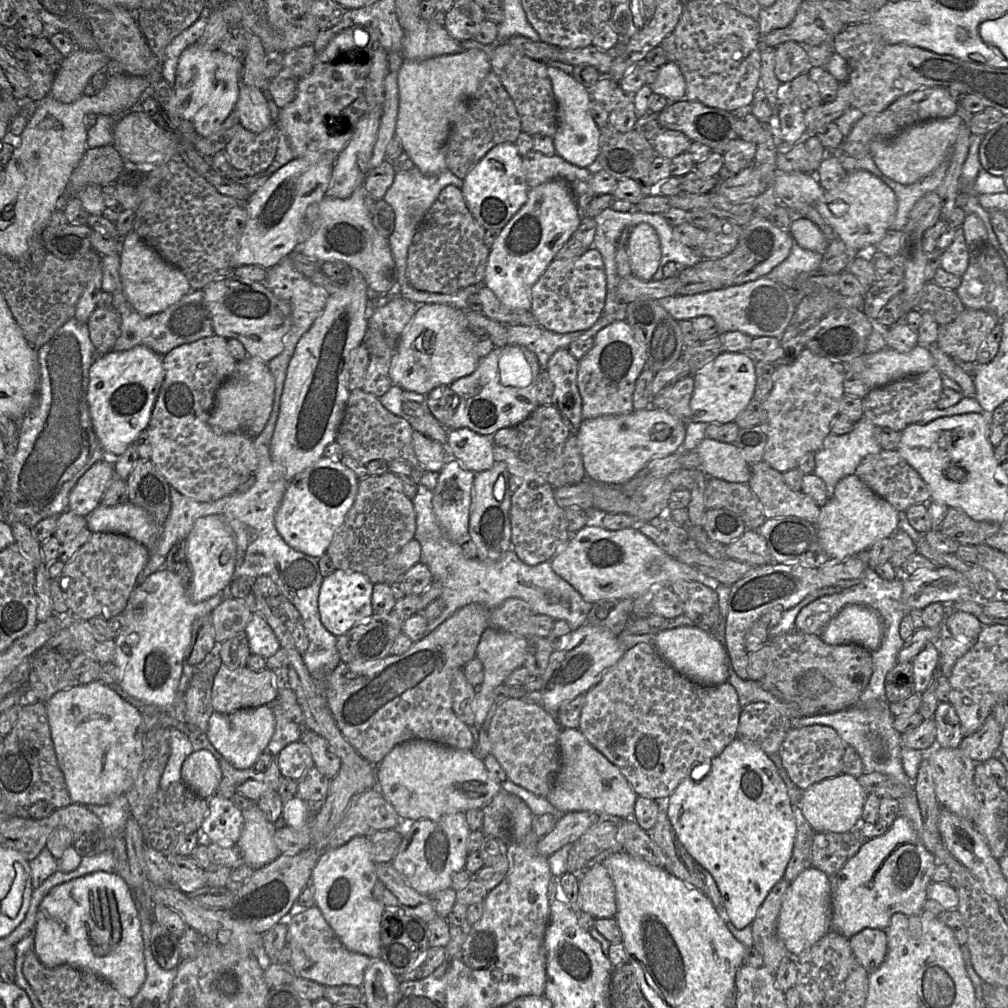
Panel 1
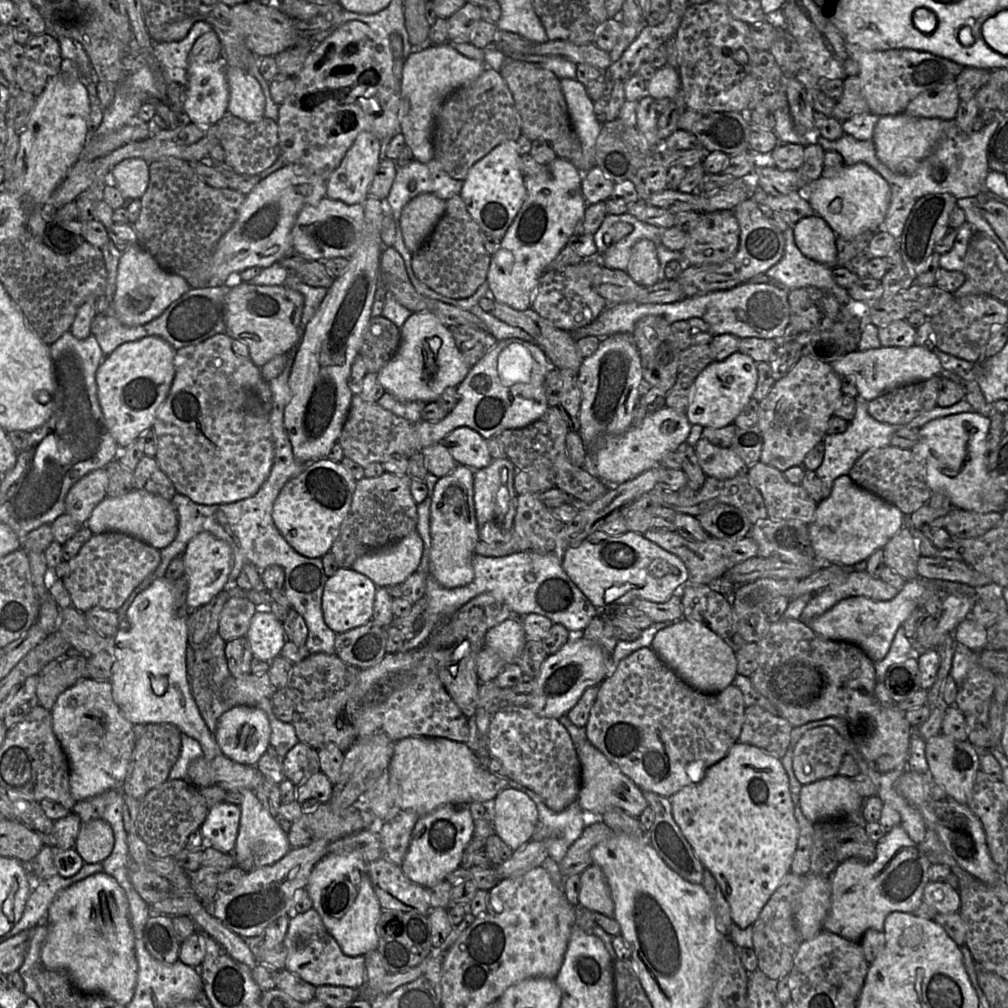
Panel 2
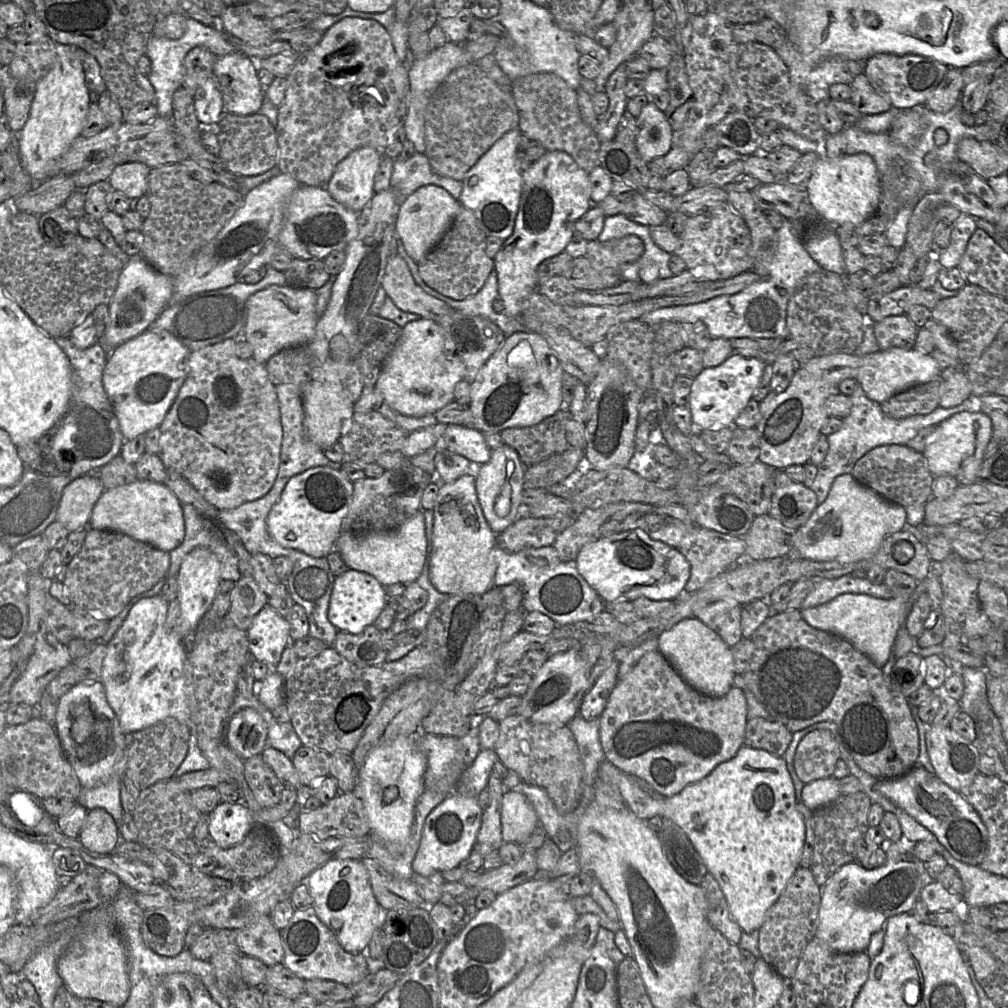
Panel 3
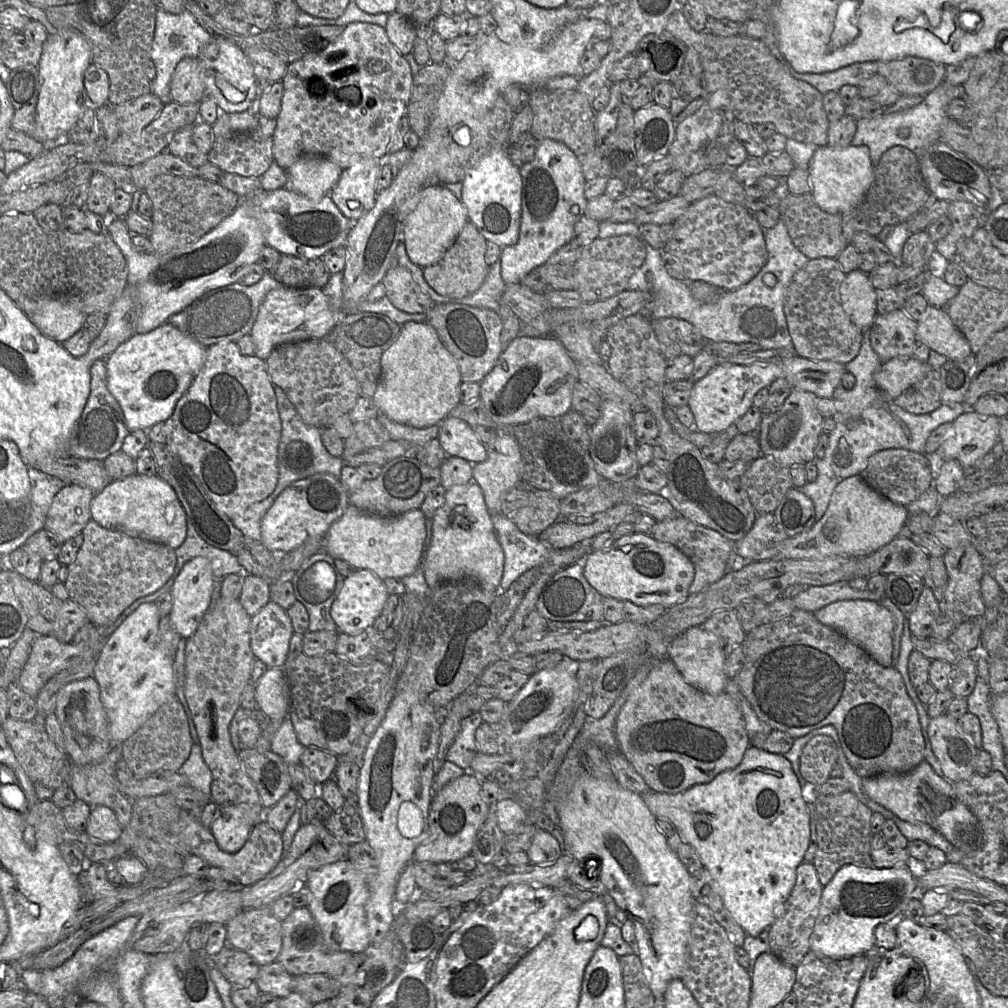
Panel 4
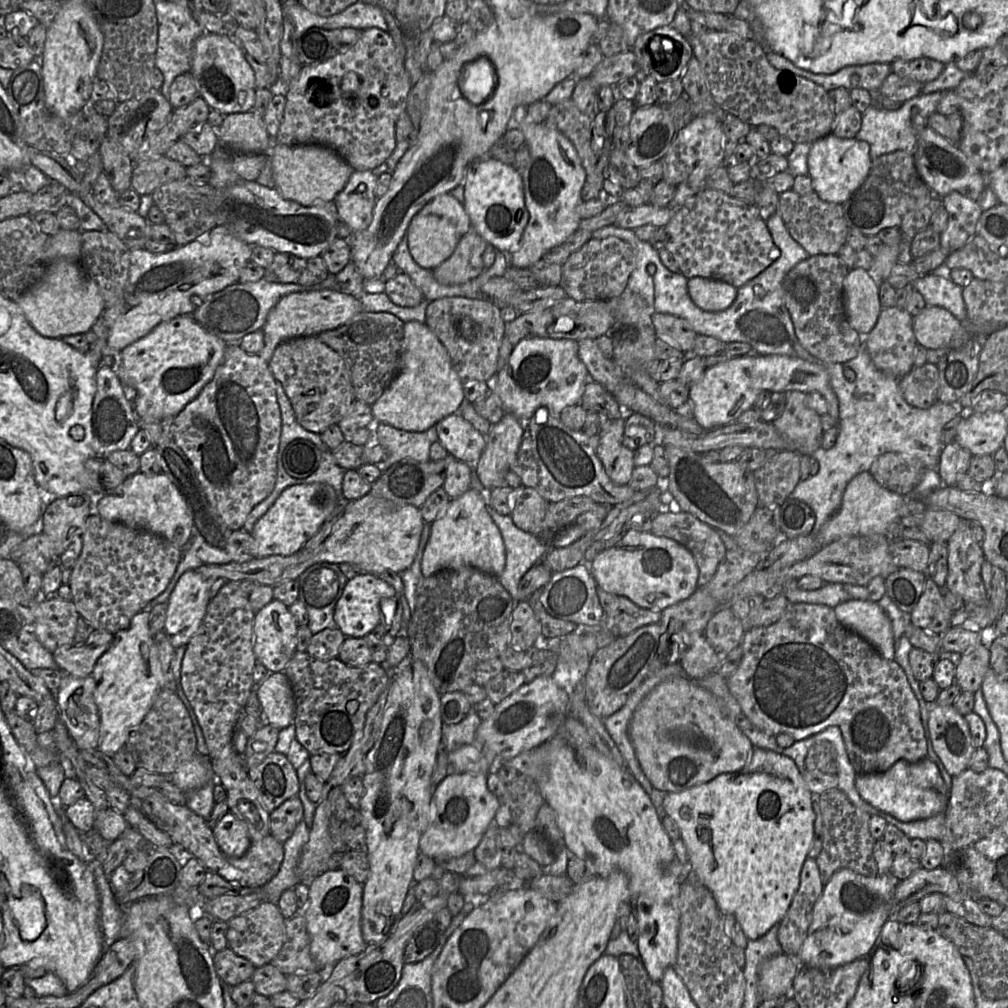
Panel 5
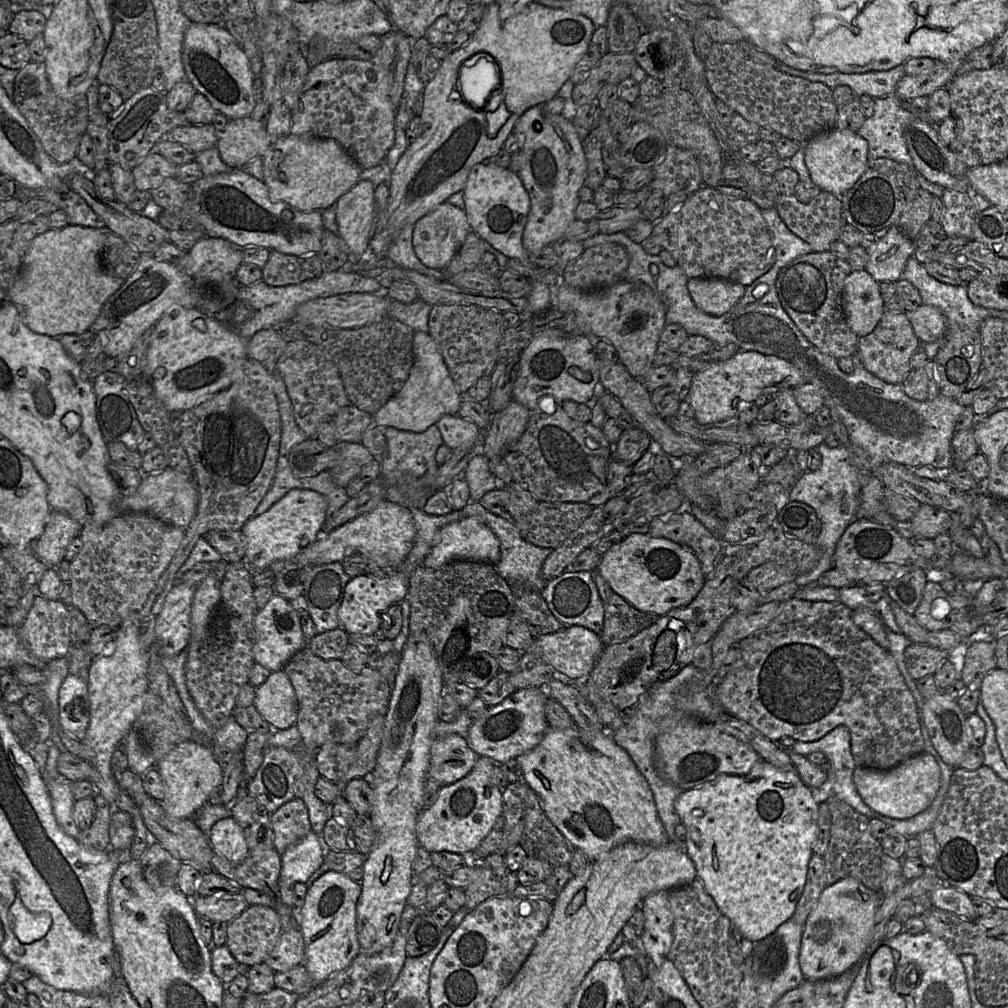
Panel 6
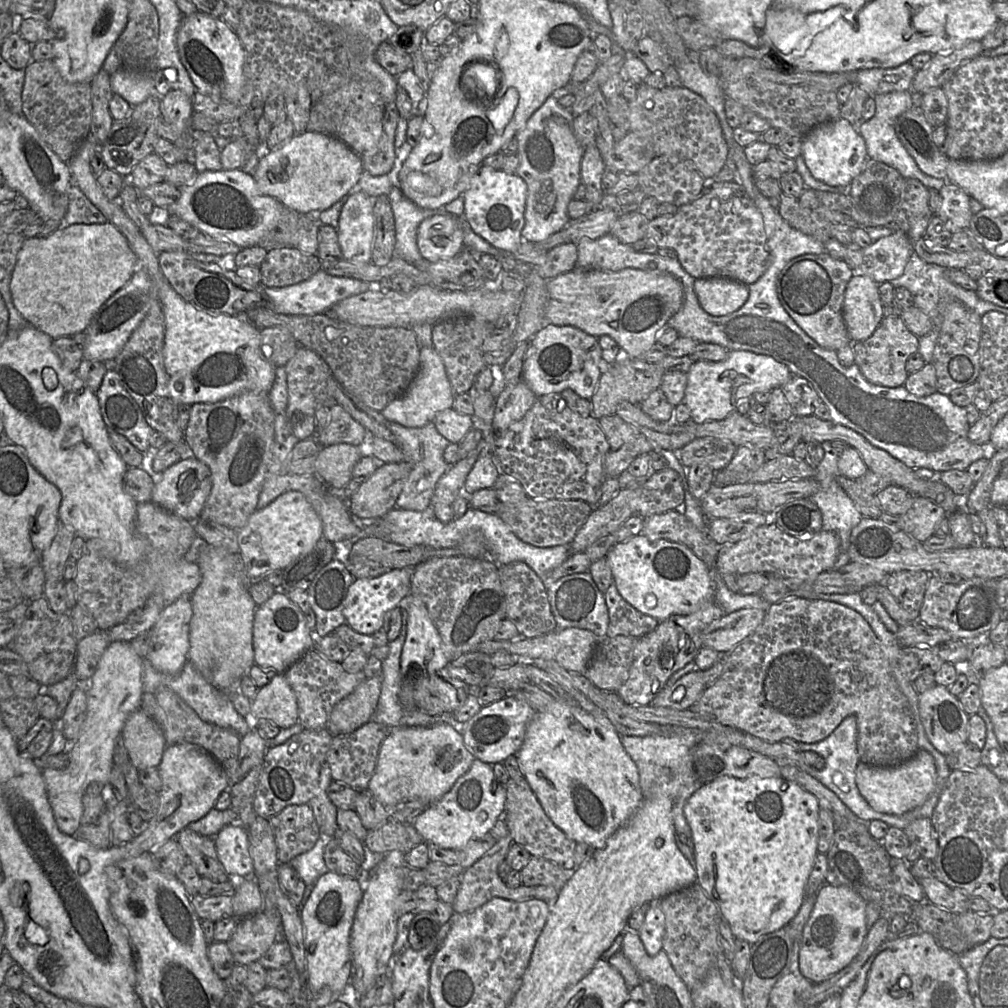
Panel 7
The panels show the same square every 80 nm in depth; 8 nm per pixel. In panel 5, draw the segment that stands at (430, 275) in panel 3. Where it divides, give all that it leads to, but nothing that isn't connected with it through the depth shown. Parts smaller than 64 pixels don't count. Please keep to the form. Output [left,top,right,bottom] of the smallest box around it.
[432,227,488,285]

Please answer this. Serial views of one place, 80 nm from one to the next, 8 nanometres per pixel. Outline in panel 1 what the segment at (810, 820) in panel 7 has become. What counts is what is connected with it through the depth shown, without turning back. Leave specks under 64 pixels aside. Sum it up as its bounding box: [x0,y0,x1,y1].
[546,729,796,930]

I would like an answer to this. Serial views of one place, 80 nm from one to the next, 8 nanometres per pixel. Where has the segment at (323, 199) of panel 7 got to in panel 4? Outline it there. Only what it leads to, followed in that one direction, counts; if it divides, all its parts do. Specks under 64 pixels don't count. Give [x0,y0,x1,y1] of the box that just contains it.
[284,156,343,201]

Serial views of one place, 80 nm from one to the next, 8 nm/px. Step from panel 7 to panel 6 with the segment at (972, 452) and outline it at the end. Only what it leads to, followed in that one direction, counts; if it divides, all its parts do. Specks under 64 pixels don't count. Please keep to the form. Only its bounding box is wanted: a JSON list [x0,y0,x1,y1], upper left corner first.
[582,207,964,474]

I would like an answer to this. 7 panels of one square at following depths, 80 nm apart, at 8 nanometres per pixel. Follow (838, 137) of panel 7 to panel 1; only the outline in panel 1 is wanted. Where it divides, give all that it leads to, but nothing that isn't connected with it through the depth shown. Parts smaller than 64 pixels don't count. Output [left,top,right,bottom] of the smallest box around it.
[814,170,897,253]

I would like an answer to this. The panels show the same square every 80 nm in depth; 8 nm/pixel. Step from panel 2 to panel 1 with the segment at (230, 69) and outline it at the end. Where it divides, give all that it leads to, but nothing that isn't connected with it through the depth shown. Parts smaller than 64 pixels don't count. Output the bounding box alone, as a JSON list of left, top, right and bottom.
[234,84,273,133]

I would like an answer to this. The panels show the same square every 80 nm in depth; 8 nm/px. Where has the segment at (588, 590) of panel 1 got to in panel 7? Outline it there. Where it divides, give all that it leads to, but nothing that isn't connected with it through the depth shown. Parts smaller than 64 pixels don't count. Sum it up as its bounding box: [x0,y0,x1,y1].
[606,534,714,622]

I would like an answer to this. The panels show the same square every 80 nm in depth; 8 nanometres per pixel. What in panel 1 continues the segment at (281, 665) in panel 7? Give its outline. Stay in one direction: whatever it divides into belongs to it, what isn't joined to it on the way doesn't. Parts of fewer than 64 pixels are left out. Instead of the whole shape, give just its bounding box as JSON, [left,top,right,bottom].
[245,613,281,659]

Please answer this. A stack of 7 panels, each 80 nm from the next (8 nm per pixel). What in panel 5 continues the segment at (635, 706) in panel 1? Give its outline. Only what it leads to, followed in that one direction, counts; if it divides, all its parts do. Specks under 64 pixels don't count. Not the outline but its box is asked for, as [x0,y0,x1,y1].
[629,676,754,793]

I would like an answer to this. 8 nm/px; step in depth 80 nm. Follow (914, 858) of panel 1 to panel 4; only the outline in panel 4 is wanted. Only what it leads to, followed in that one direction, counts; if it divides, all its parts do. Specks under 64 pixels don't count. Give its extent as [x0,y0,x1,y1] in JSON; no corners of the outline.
[810,864,925,959]

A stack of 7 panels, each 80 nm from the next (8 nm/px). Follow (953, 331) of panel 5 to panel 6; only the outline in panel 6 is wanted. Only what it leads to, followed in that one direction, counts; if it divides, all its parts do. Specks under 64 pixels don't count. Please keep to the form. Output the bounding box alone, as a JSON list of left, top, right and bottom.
[906,304,948,343]

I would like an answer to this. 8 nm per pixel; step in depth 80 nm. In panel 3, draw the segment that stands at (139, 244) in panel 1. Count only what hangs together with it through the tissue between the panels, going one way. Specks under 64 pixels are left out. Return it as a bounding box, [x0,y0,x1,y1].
[103,255,174,347]

